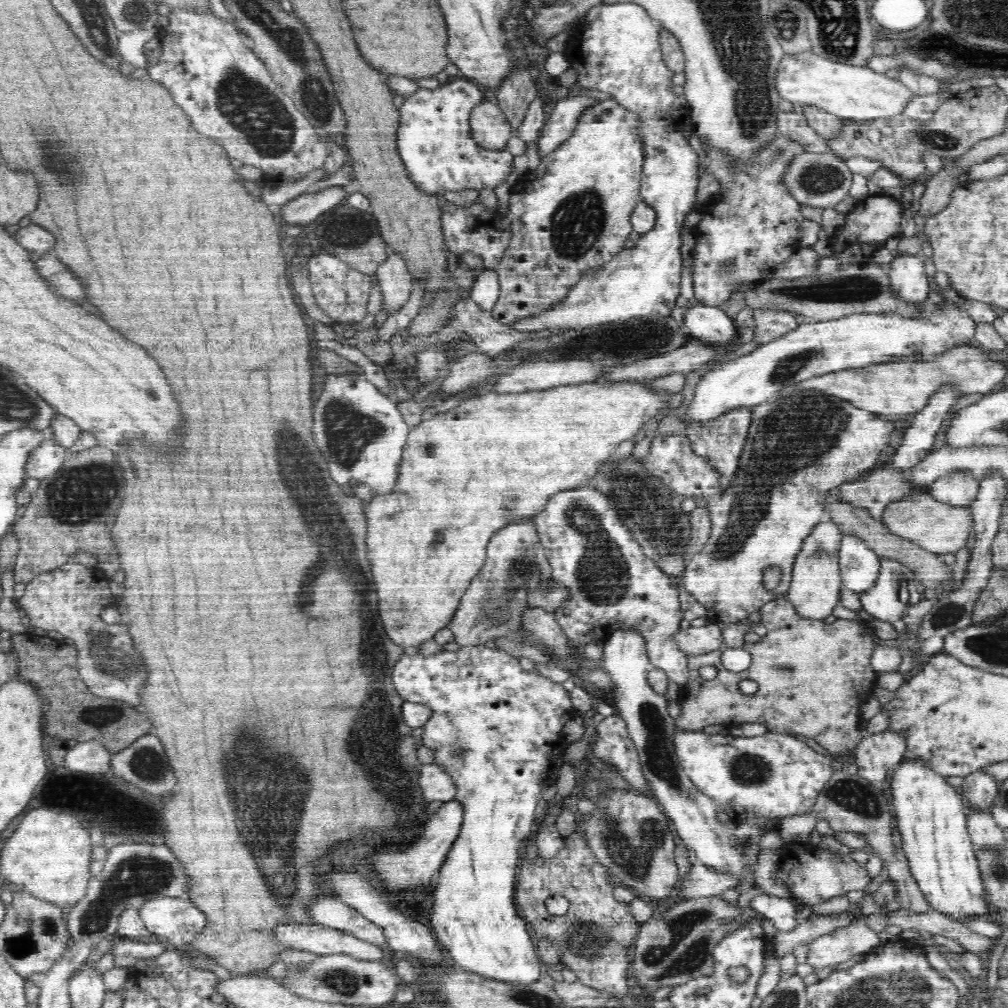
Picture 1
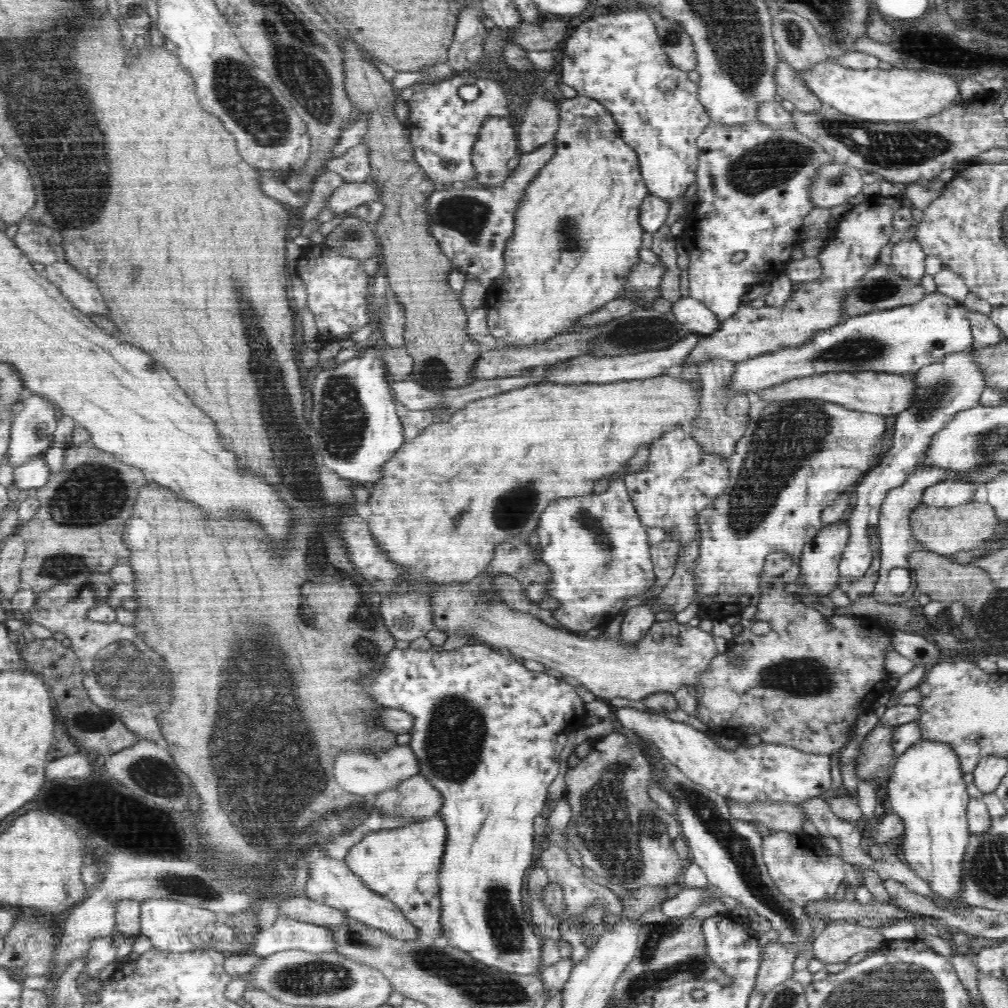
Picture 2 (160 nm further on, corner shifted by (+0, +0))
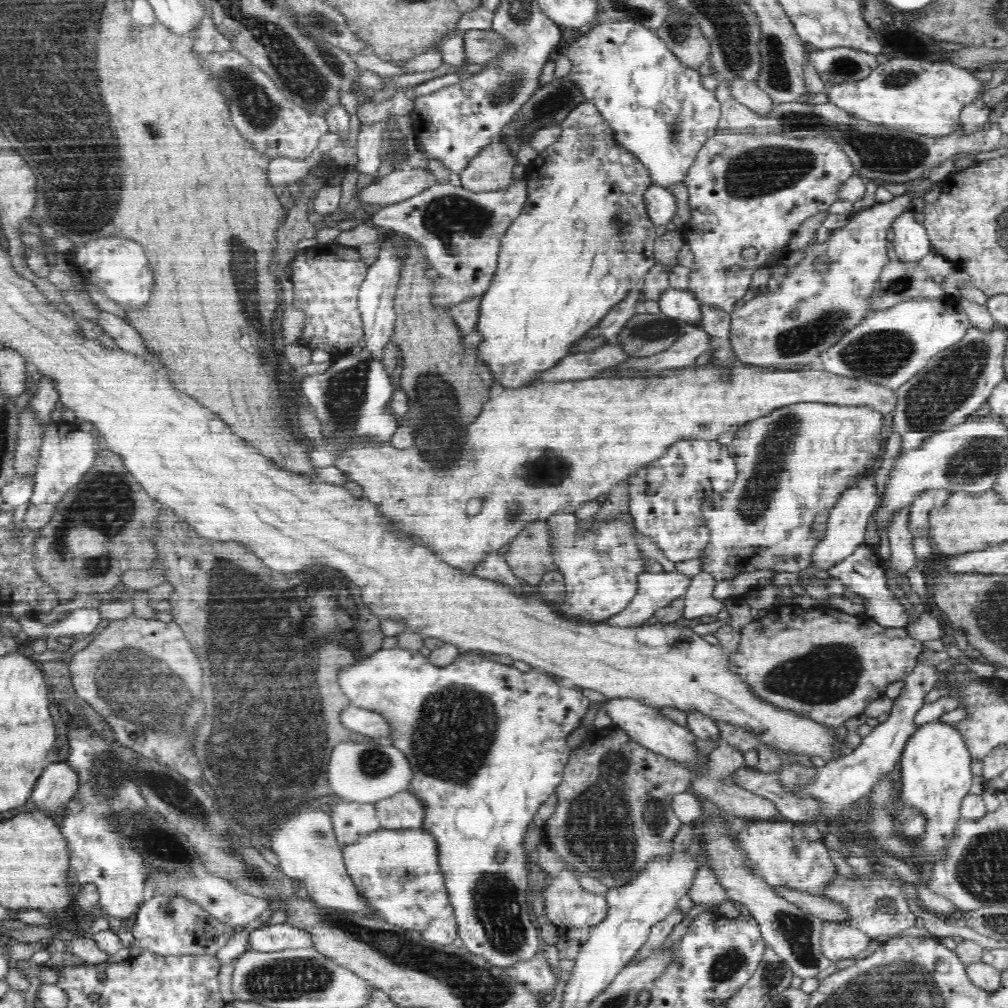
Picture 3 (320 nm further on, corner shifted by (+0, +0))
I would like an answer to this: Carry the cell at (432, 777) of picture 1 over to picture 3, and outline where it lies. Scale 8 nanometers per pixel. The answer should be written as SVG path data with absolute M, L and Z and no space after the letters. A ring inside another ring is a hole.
M402 790L375 803L380 829L421 828L424 807L411 792Z

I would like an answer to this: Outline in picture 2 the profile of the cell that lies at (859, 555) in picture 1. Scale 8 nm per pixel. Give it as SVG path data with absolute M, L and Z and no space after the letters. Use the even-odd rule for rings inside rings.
M972 346L968 350L947 354L938 362L923 366L914 374L917 396L913 400L913 406L906 408L906 411L900 415L896 415L894 443L882 456L881 462L857 483L856 505L845 516L851 536L839 562L839 573L844 581L862 580L872 564L868 530L879 523L880 508L888 491L902 486L910 474L922 467L922 460L926 456L932 438L943 430L946 424L954 419L954 416L981 404L985 384L983 384L981 372L971 360L971 352L974 349L976 348Z

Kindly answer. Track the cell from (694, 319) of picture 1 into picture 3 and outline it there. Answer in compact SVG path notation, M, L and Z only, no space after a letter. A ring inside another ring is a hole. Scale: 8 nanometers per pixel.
M670 287L660 295L658 301L661 314L668 319L683 320L691 327L700 324L700 303L690 290Z

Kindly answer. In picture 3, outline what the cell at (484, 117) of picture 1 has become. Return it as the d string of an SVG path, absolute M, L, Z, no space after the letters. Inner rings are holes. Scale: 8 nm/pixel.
M500 135L494 136L465 170L459 172L461 187L476 193L504 190L513 182L512 170L517 163L508 143L504 143Z

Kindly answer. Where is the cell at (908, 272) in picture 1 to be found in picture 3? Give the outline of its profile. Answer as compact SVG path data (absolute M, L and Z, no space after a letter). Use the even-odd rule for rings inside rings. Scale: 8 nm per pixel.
M903 212L894 220L892 230L896 256L903 263L920 263L921 258L930 254L931 242L926 227L916 221L914 212Z

